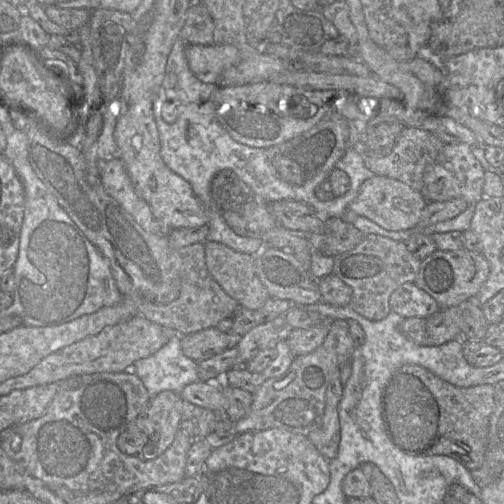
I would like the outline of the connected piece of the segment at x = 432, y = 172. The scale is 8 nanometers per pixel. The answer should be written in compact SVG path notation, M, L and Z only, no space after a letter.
M447 143L434 163L427 167L424 176L424 189L421 192L428 202L449 201L462 198L470 204L483 197L486 170L474 156L472 146L466 143Z

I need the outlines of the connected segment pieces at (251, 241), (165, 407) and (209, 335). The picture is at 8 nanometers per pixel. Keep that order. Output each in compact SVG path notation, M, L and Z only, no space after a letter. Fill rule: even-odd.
M181 37L175 41L168 56L164 80L153 102L153 112L164 163L171 171L191 185L194 194L207 213L209 227L207 241L222 243L235 251L249 255L258 255L265 247L260 237L239 236L225 222L223 210L215 203L211 192L212 179L222 170L233 171L238 180L252 190L255 198L266 203L282 200L304 202L314 210L317 216L343 218L348 213L350 204L357 197L362 183L375 176L365 166L364 153L349 148L337 162L336 168L347 173L351 187L347 193L331 201L323 201L315 193L315 188L328 180L328 176L318 176L303 186L292 186L286 183L279 177L269 160L268 149L241 144L235 141L222 126L216 115L214 103L214 92L221 85L205 83L192 73L185 55L187 45Z
M165 390L151 397L145 412L127 425L119 435L117 446L123 453L141 460L153 460L173 442L180 428L183 398L180 393ZM131 428L139 428L148 440L140 453L131 442Z
M211 327L181 335L181 349L185 356L199 362L237 347L241 338L241 335Z

